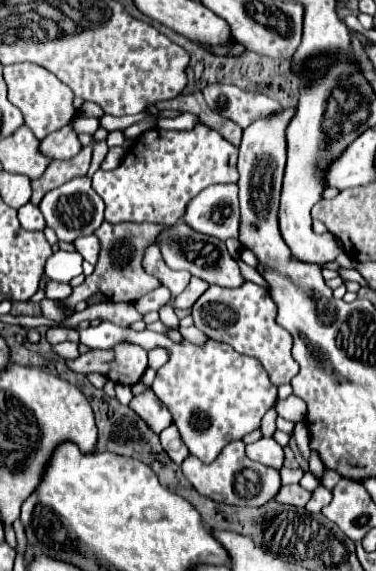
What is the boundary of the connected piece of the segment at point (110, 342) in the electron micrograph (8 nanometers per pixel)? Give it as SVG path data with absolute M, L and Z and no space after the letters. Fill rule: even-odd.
M102 322L86 330L80 326L66 328L78 330L80 342L90 348L108 350L122 342L138 344L144 350L152 350L152 346L164 348L168 352L168 362L156 372L152 390L170 410L190 454L198 456L206 464L214 462L226 444L240 440L244 434L260 428L264 414L278 400L276 386L270 382L268 372L262 368L262 364L258 364L258 360L254 358L234 352L234 348L224 342L206 340L200 346L192 344L186 338L182 338L182 342L172 342L166 334L156 334L150 330L134 332L130 328L122 330L112 322Z

